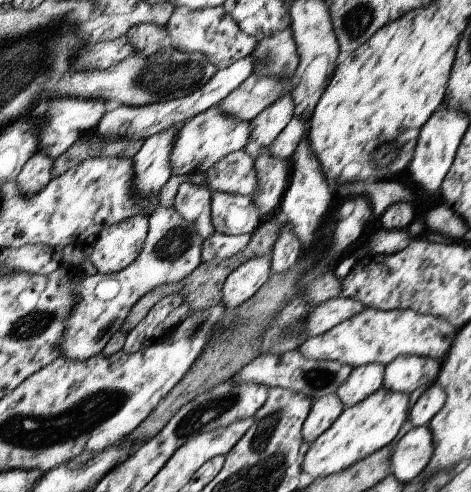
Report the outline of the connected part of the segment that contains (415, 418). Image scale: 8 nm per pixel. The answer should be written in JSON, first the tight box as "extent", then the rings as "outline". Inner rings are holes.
{"extent":[408,384,446,427],"outline":[[[432,384],[423,394],[415,396],[408,420],[413,427],[429,425],[432,418],[444,407],[446,392],[440,388],[440,384]]]}

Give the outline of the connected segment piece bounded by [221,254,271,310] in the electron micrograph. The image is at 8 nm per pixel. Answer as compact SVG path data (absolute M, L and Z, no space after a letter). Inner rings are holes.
M266 254L238 266L224 282L221 304L232 310L252 298L271 276L270 262L271 254Z

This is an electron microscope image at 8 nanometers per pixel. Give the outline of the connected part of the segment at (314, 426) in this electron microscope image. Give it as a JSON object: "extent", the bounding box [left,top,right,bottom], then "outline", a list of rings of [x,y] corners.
{"extent":[302,394,345,443],"outline":[[[337,394],[326,395],[316,400],[310,408],[310,413],[302,426],[303,441],[312,443],[320,437],[342,415],[345,410]]]}

